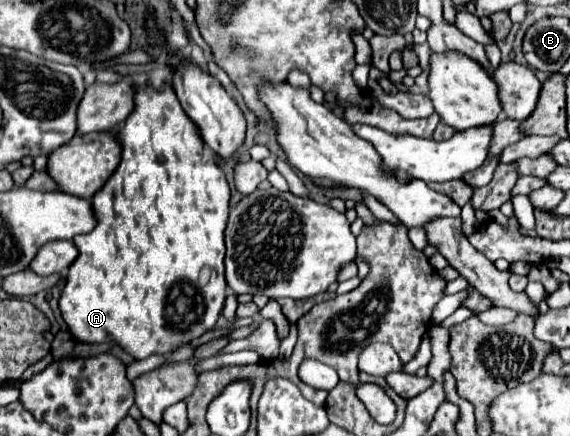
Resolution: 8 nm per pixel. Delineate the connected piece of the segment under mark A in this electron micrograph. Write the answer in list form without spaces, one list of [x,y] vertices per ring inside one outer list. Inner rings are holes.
[[[168,85],[164,93],[158,93],[154,89],[142,89],[138,87],[136,93],[136,107],[132,111],[132,115],[126,119],[124,129],[120,129],[120,141],[122,141],[122,161],[118,165],[118,169],[114,171],[114,175],[106,181],[106,185],[92,197],[92,205],[94,205],[94,213],[98,219],[98,225],[86,233],[86,235],[76,235],[74,243],[80,251],[78,259],[70,265],[68,275],[66,275],[66,285],[62,289],[60,295],[60,311],[62,311],[62,319],[68,325],[68,331],[72,335],[74,341],[80,343],[106,343],[106,341],[114,341],[118,343],[126,353],[130,353],[136,361],[146,359],[150,355],[168,355],[188,343],[192,343],[194,339],[202,337],[206,331],[214,329],[220,311],[224,307],[226,301],[226,279],[224,279],[224,229],[226,229],[226,221],[228,221],[228,201],[230,201],[230,187],[226,183],[224,173],[220,171],[220,167],[216,165],[216,161],[206,163],[204,159],[204,143],[200,139],[200,133],[196,129],[196,125],[188,119],[188,115],[182,111],[176,93],[172,91],[172,87]],[[208,269],[210,277],[202,279],[202,271]]]

